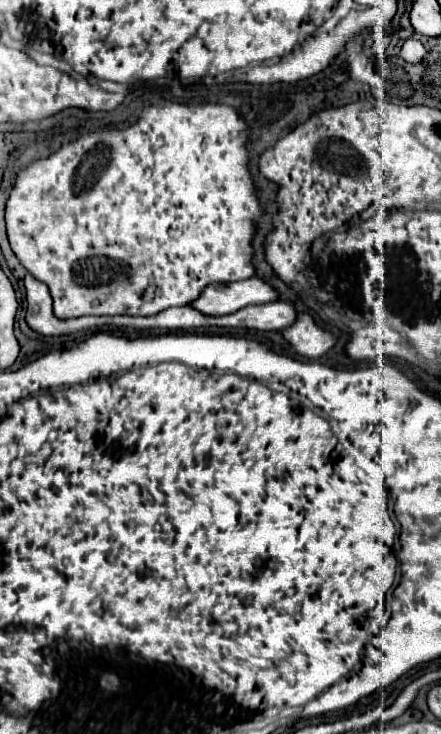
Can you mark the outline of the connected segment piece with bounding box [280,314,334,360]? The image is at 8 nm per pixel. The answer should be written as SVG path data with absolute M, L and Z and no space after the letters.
M300 314L298 320L290 328L284 328L280 334L294 348L296 354L312 360L326 354L334 344L334 336L318 328L308 314Z

